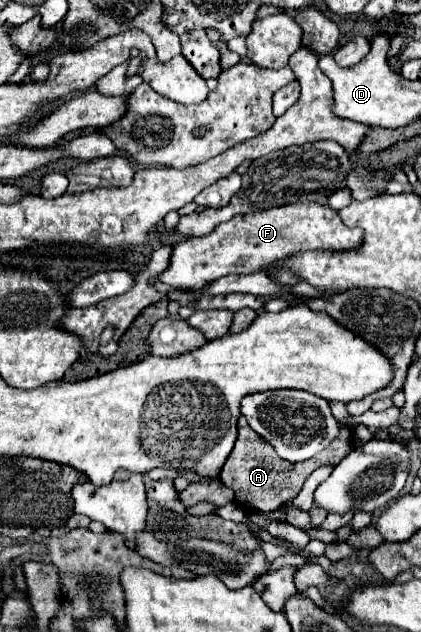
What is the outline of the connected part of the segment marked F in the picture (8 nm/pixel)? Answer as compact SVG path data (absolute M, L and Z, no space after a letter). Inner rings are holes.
M318 202L288 204L234 216L232 220L218 224L206 236L186 238L174 244L170 264L158 276L158 280L180 290L202 290L214 280L228 274L268 272L276 262L282 262L298 252L308 250L346 252L360 248L362 242L364 232L360 232L358 228L344 226L338 216L338 210Z

